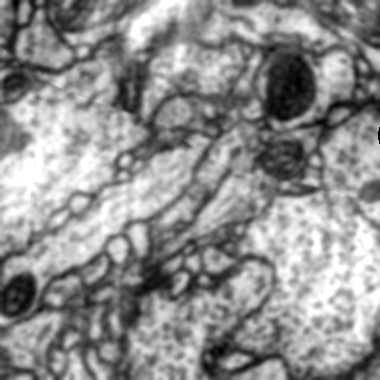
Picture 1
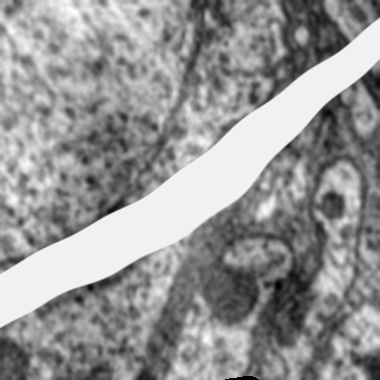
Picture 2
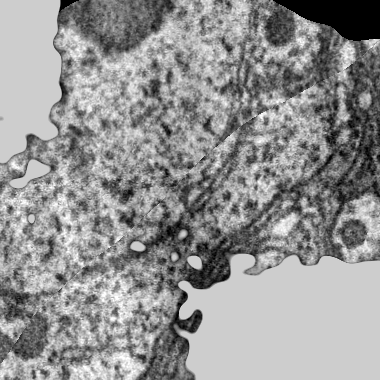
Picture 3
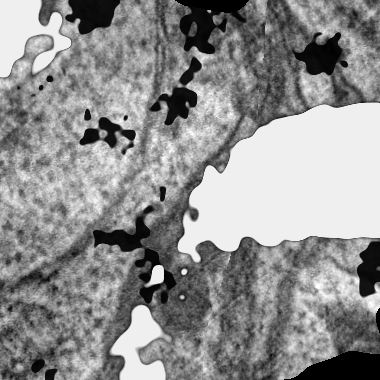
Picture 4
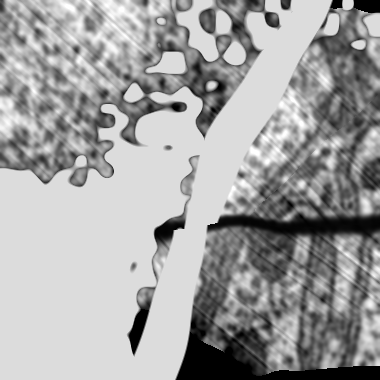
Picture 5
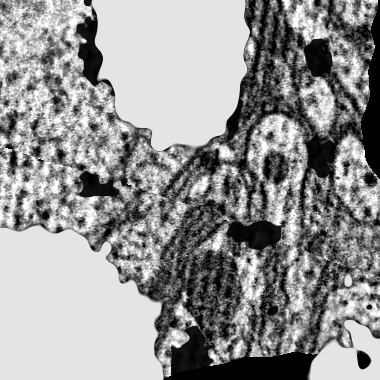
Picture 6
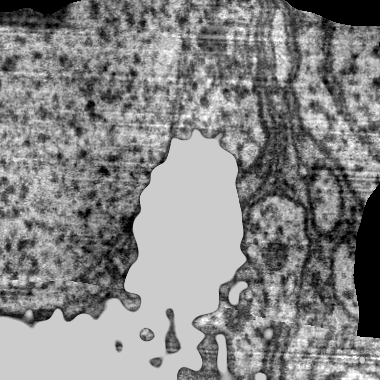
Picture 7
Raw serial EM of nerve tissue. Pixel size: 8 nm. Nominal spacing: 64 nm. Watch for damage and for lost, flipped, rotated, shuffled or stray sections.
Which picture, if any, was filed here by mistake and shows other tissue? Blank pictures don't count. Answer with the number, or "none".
1

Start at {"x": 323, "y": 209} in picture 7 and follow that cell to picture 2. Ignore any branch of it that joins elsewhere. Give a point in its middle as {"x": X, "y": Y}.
{"x": 353, "y": 93}

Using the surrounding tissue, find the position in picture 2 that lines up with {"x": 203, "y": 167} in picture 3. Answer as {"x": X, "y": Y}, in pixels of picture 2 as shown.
{"x": 142, "y": 152}

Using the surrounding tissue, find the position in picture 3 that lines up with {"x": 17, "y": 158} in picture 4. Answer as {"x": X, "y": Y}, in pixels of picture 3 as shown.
{"x": 76, "y": 177}

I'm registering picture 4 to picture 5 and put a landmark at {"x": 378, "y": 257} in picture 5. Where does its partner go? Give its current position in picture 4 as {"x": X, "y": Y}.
{"x": 301, "y": 298}

